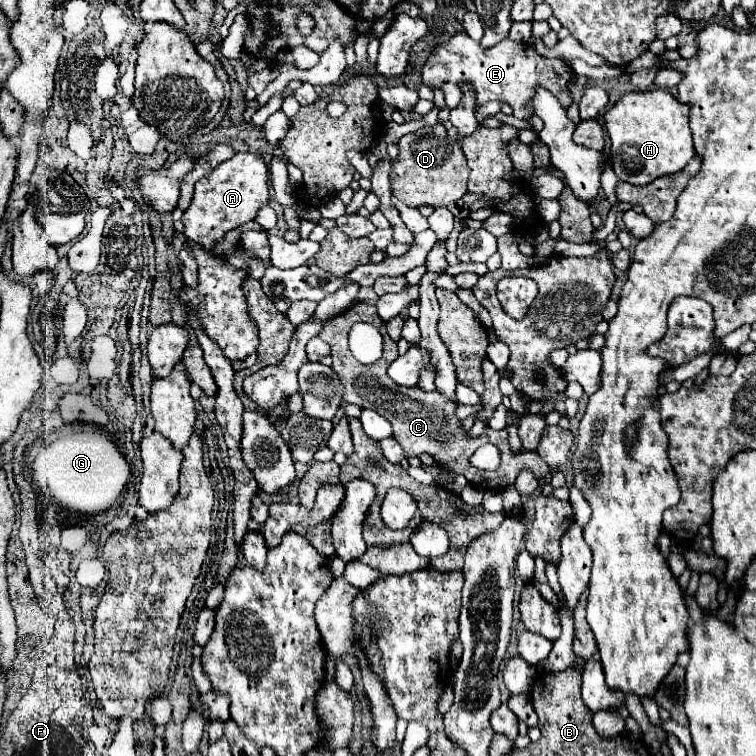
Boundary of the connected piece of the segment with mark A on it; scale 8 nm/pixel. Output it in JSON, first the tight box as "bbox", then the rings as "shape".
{"bbox":[183,154,269,252],"shape":[[[235,154],[231,160],[219,164],[209,176],[201,178],[195,184],[195,194],[191,206],[183,214],[185,224],[185,236],[211,252],[217,242],[223,240],[223,236],[253,220],[257,210],[263,208],[269,200],[269,188],[267,188],[267,166],[259,154]]]}

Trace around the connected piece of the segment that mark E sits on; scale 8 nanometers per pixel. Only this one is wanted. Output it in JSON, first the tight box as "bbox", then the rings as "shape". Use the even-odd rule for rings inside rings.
{"bbox":[423,30,571,118],"shape":[[[465,30],[453,34],[449,42],[439,44],[427,58],[423,66],[423,84],[429,88],[441,88],[445,82],[451,84],[471,84],[475,90],[477,104],[485,104],[489,100],[503,100],[513,108],[517,118],[529,118],[531,110],[525,106],[527,100],[535,94],[535,86],[543,86],[551,90],[561,104],[567,108],[571,104],[569,84],[571,70],[563,60],[547,60],[539,56],[529,44],[515,42],[511,38],[501,40],[493,48],[481,48]]]}

